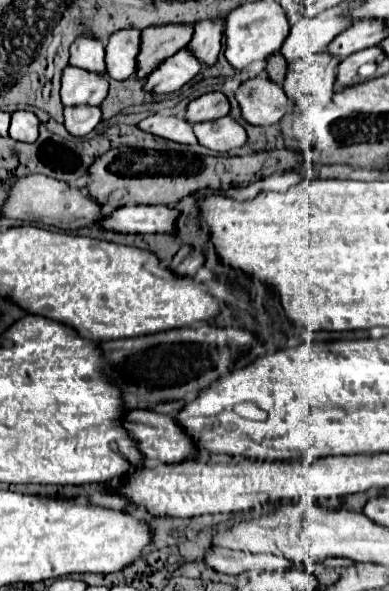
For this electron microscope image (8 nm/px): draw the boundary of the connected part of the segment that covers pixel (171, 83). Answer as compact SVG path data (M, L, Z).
M183 49L171 59L163 61L163 65L159 65L159 69L149 75L149 79L143 83L143 91L157 95L175 93L187 81L191 81L201 71L201 67L203 65L187 49Z

